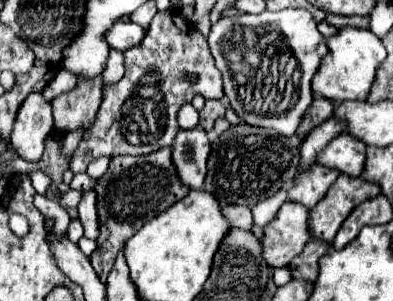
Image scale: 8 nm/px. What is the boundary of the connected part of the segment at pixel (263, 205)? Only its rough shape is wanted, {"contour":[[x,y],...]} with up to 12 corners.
{"contour":[[287,189],[257,203],[253,223],[265,227],[287,201]]}

